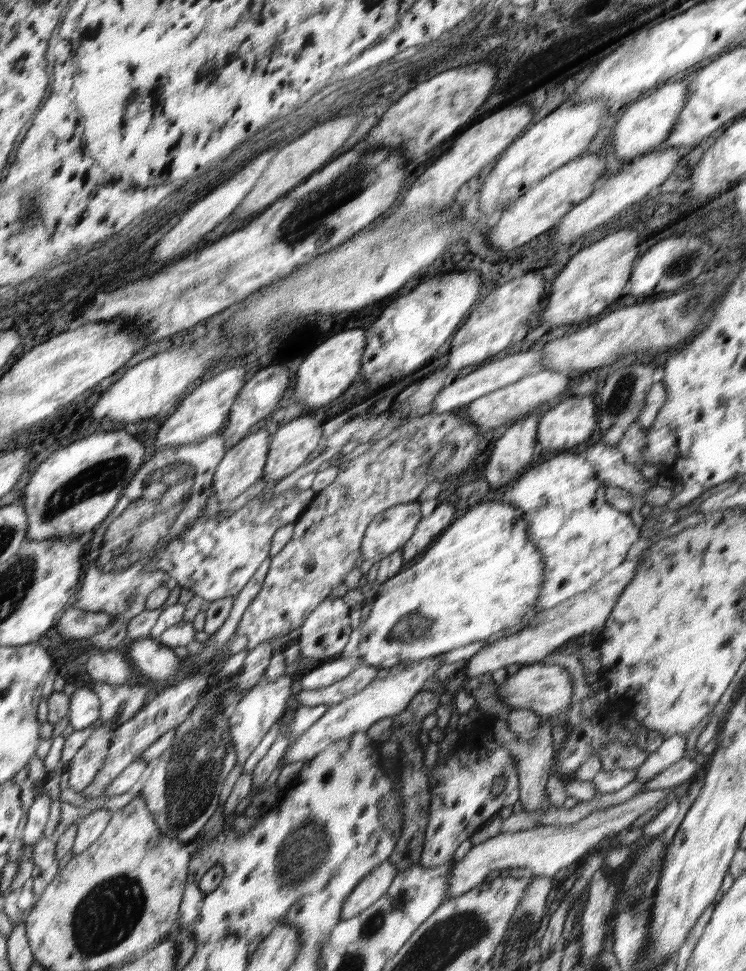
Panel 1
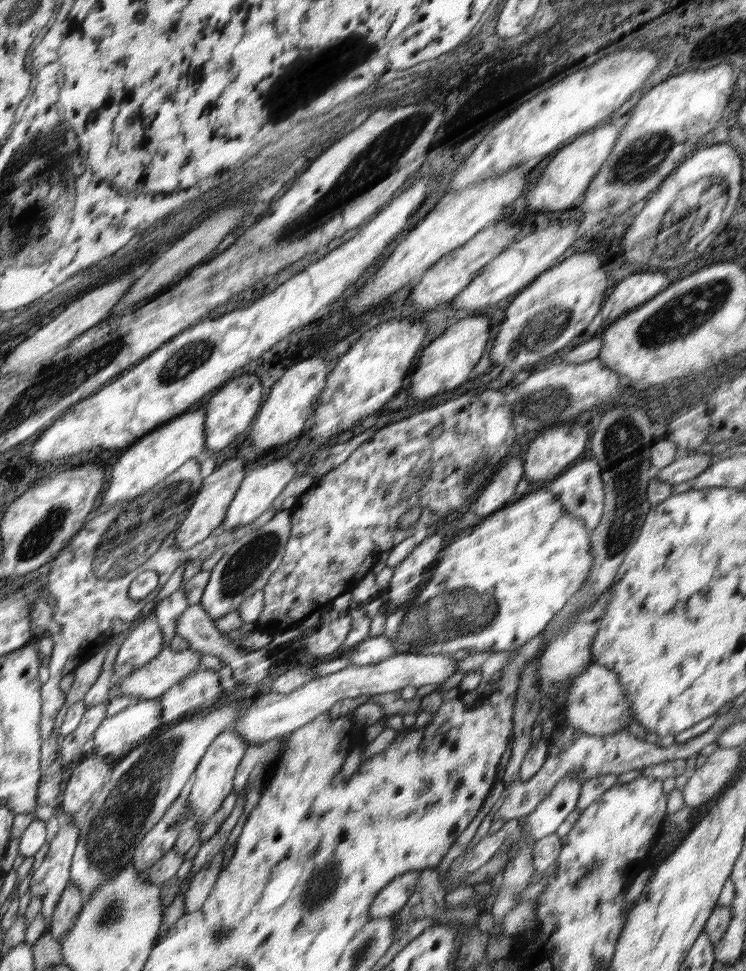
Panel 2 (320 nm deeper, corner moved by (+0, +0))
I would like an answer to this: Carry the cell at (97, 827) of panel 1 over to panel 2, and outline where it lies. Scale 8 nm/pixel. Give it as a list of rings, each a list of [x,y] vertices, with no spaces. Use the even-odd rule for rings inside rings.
[[[68,882],[68,886],[62,891],[59,903],[53,912],[50,934],[56,942],[61,942],[67,932],[72,928],[75,920],[83,910],[83,902],[79,888]]]

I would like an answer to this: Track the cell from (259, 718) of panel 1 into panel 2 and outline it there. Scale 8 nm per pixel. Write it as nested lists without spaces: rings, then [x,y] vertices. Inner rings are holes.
[[[228,729],[223,733],[220,733],[219,737],[212,742],[211,747],[207,749],[207,752],[203,754],[203,758],[199,762],[199,766],[195,770],[194,776],[191,778],[191,789],[187,796],[187,804],[189,804],[189,808],[191,808],[191,818],[194,824],[198,824],[198,826],[205,825],[209,816],[214,814],[220,808],[220,805],[224,800],[226,800],[226,797],[233,792],[233,780],[236,769],[238,768],[240,760],[242,760],[244,751],[248,747],[248,743],[246,743],[238,733],[234,733],[234,731]]]

